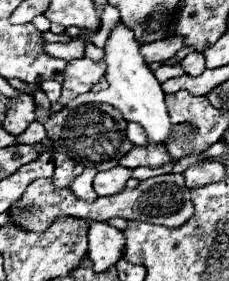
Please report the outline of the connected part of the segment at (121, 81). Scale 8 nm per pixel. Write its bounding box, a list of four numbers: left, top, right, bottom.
[66,25,172,143]

